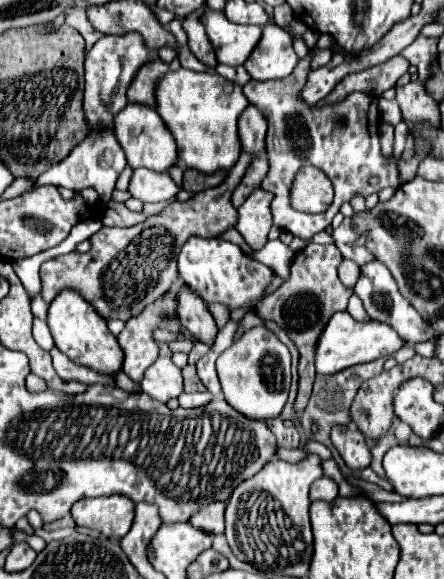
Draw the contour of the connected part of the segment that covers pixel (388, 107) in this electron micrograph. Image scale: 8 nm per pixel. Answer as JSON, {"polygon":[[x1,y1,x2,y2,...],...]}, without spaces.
{"polygon":[[379,100,379,108,381,108,381,120,387,124,397,126,403,120,401,110,399,110,395,100]]}

